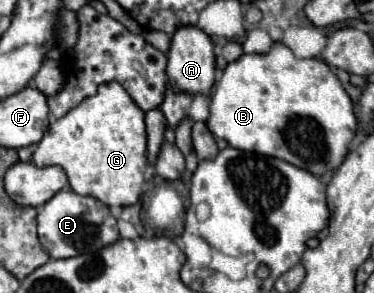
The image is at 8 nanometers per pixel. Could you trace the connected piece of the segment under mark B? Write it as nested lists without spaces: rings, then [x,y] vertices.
[[[274,43],[266,55],[242,55],[240,61],[234,61],[224,69],[224,75],[212,93],[210,119],[206,125],[216,137],[240,151],[254,151],[282,159],[316,177],[322,177],[328,171],[334,173],[340,167],[348,155],[348,145],[358,131],[354,103],[330,67],[322,59],[298,59],[282,43]]]

